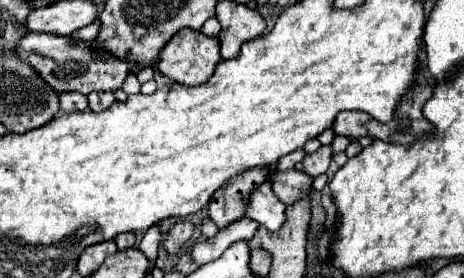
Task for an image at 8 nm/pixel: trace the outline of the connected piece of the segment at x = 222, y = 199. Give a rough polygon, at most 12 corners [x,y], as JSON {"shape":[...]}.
{"shape":[[250,169],[212,195],[208,213],[218,229],[246,217],[248,193],[268,181]]}

